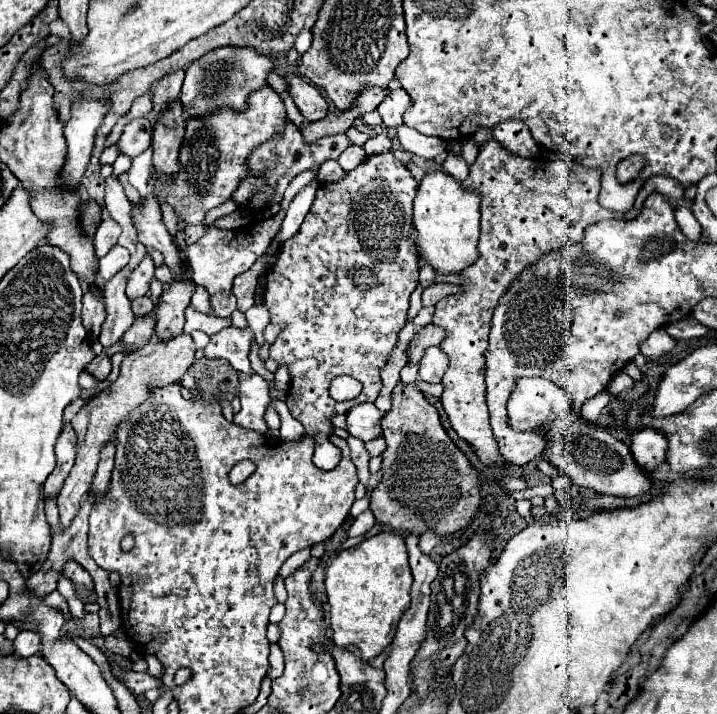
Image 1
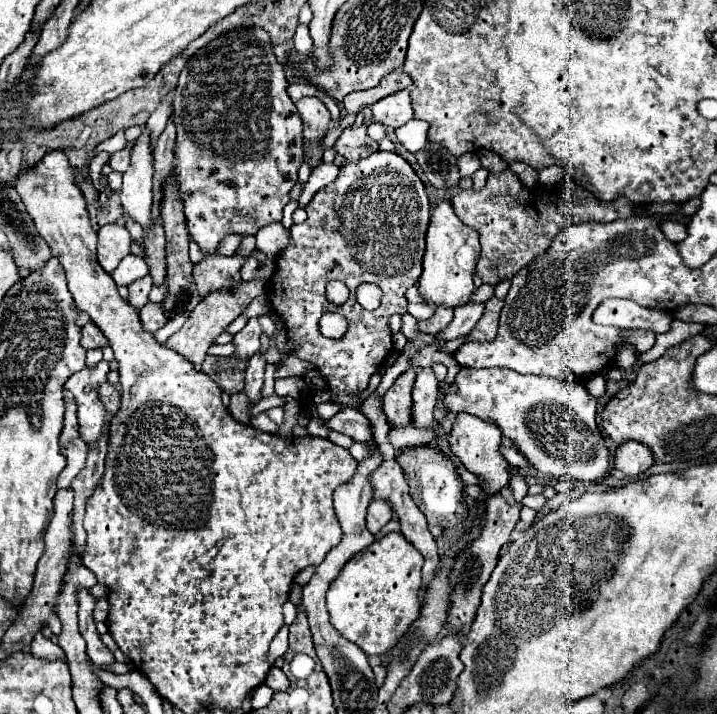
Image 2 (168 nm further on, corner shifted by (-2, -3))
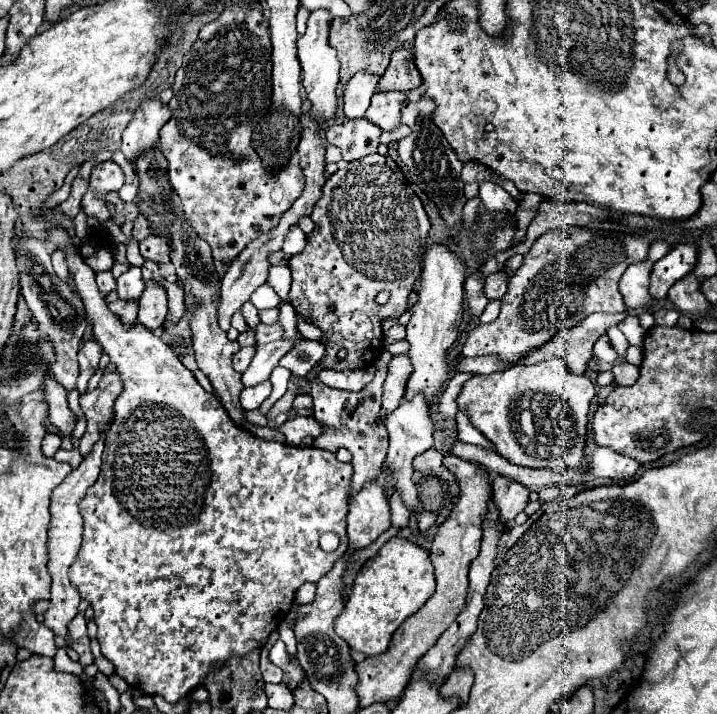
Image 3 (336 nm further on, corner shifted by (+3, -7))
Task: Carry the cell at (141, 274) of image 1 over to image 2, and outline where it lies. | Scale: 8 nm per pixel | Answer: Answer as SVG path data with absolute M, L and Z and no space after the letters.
M146 276L146 278L140 278L138 282L132 282L130 284L130 294L128 294L128 302L140 310L146 302L148 302L148 294L150 294L150 288L152 288L152 278Z

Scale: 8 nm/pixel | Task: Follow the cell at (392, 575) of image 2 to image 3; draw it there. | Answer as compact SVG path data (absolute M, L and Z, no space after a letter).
M391 538L381 546L377 556L363 564L363 568L355 576L343 612L335 620L335 632L355 652L361 652L365 656L383 654L389 648L393 632L411 614L415 614L431 598L433 592L435 576L429 562L429 552L409 540Z

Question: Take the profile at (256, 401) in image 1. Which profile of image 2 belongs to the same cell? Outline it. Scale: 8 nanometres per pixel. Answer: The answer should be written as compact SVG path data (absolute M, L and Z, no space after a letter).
M256 352L246 366L246 386L244 394L250 398L252 404L260 400L260 390L264 384L264 368L266 368L266 358L262 352Z

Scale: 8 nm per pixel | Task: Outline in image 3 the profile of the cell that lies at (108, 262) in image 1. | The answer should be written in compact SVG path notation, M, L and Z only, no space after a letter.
M129 266L127 272L123 272L117 278L117 294L121 300L131 300L139 298L145 288L145 282L141 278L141 268L139 266Z

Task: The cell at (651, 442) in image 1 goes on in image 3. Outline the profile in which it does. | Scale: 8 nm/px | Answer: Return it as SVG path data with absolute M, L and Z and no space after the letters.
M597 448L591 456L587 478L613 478L613 480L627 480L633 478L639 470L639 462L615 452L613 448Z

